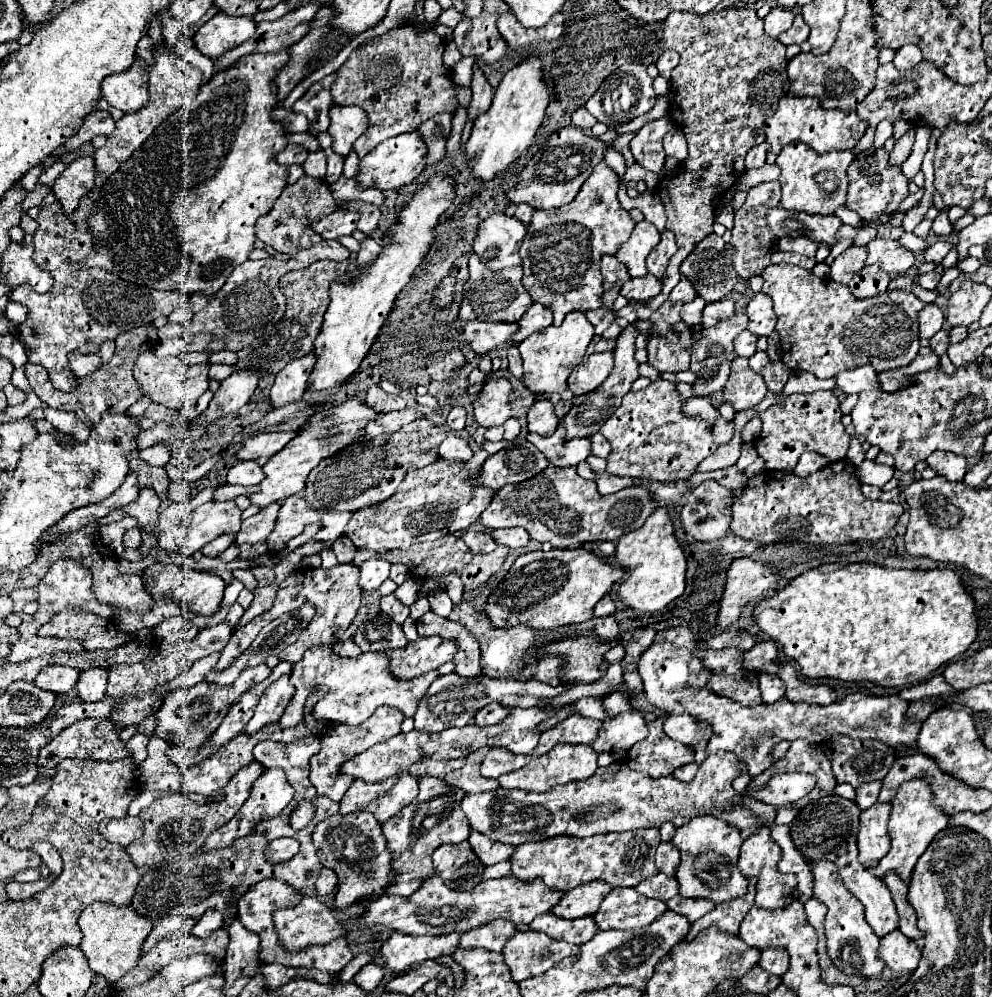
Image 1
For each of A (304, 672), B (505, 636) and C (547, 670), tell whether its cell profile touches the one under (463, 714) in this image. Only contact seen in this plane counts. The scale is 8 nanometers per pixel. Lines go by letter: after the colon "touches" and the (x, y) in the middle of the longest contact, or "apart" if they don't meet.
A: touches (424, 695)
B: touches (498, 678)
C: touches (545, 683)

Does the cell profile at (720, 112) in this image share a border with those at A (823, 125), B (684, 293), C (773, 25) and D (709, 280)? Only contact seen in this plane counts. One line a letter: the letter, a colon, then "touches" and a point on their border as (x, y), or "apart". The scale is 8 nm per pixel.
A: touches (772, 115)
B: touches (674, 287)
C: touches (767, 33)
D: touches (689, 254)

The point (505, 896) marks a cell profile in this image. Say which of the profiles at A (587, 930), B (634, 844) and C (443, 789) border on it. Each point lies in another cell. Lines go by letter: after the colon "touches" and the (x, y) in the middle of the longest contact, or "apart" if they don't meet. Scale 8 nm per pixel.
A: touches (538, 915)
B: touches (536, 879)
C: touches (412, 893)

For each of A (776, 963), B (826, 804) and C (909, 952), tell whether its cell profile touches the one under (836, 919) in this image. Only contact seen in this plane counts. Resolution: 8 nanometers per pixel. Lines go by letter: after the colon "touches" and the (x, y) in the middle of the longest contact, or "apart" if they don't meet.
A: apart
B: touches (849, 891)
C: touches (879, 956)

